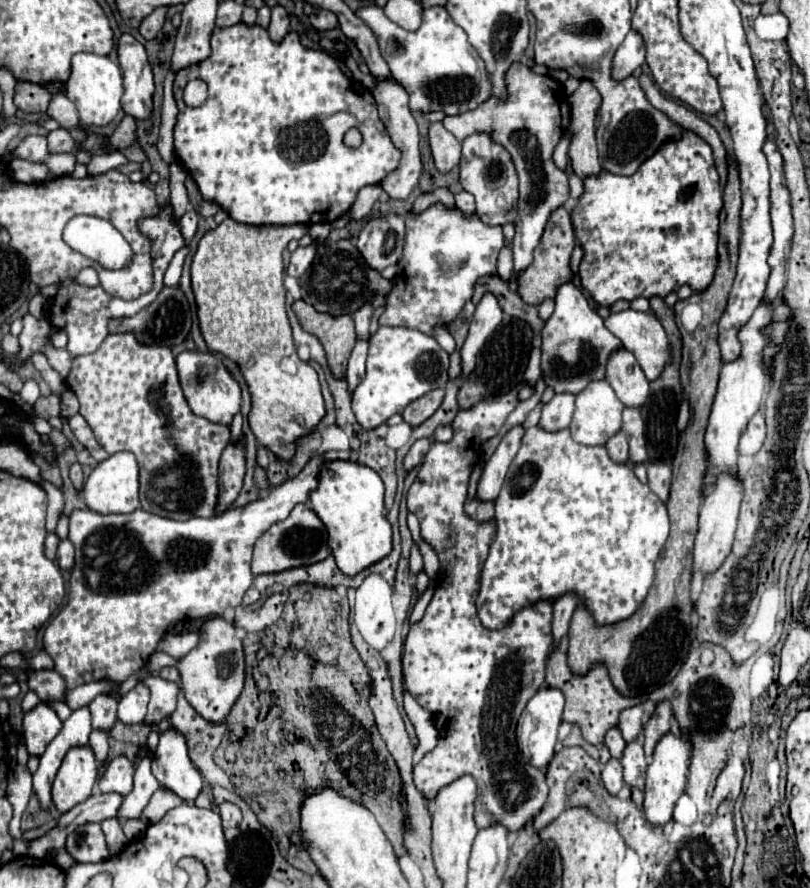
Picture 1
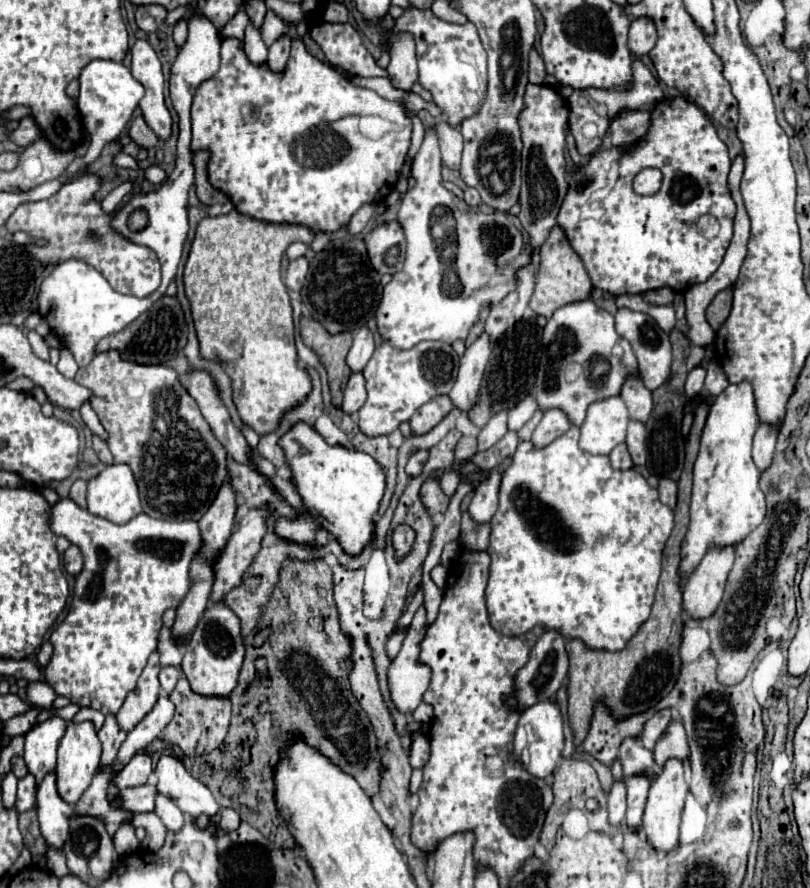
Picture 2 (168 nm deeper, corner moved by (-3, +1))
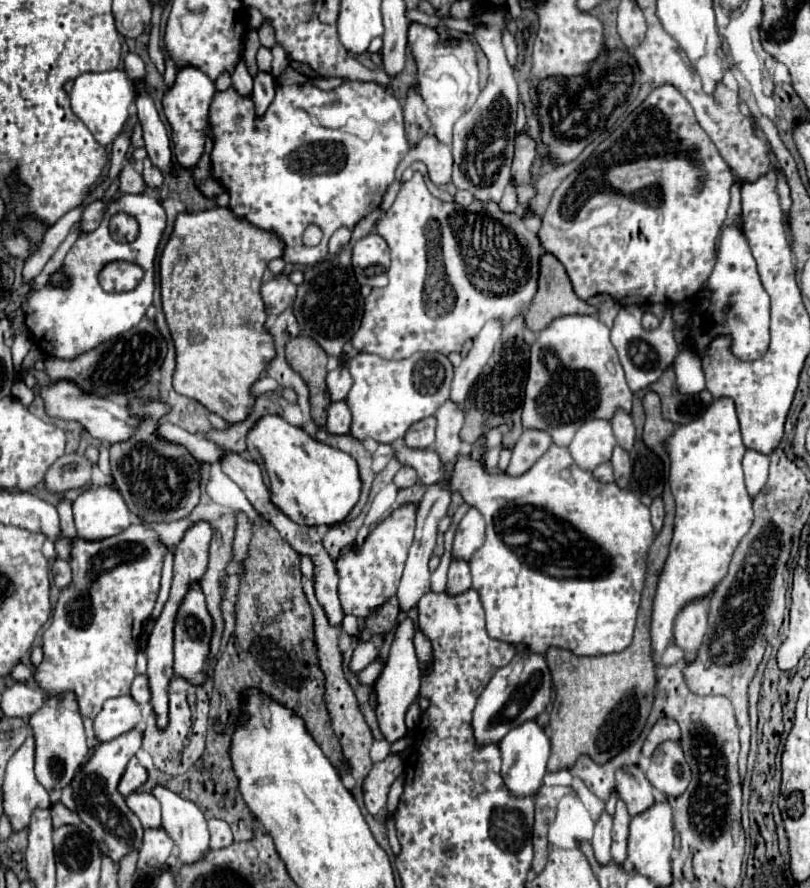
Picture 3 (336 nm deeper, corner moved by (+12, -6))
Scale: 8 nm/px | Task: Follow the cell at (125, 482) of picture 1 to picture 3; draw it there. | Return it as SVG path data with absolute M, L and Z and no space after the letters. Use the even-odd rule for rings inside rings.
M111 485L85 489L73 501L77 535L81 539L105 539L131 525L129 509L119 491Z

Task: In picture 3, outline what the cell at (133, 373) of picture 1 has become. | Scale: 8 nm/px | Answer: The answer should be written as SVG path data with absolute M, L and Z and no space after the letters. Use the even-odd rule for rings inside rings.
M129 397L127 411L139 421L139 425L131 439L109 447L109 461L113 483L123 495L131 515L147 525L189 517L201 497L201 463L183 445L171 443L157 433L161 419L171 407L151 397Z

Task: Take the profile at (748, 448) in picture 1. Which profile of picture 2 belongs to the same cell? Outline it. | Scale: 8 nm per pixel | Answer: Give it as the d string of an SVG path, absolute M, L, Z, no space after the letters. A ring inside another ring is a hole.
M760 424L758 426L758 430L754 434L752 458L754 458L754 464L758 466L760 472L770 468L770 464L772 464L772 456L774 456L774 448L776 448L776 438L778 438L776 428L772 428L768 424Z

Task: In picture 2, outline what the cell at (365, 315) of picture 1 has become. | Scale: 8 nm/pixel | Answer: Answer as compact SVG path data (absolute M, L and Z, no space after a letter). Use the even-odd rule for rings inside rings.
M366 326L354 330L352 336L354 336L354 342L352 342L352 348L346 356L346 364L350 366L352 372L362 372L374 352L374 336Z

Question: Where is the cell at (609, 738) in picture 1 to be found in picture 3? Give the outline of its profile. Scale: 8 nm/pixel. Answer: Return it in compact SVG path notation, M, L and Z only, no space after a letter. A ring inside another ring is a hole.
M619 769L615 773L617 781L617 793L619 797L627 803L627 809L631 815L637 815L645 811L645 807L651 807L655 797L653 797L653 785L647 781L641 769Z

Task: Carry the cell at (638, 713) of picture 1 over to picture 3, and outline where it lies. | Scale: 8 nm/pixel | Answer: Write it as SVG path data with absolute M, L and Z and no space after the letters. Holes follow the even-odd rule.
M659 719L653 727L651 727L651 731L649 731L649 735L647 735L647 739L645 739L645 743L643 743L643 749L641 749L641 753L645 755L645 757L651 757L651 753L655 751L655 747L659 745L659 743L663 743L663 741L679 741L679 737L681 737L681 731L679 731L679 727L677 727L677 723L673 721L673 719Z

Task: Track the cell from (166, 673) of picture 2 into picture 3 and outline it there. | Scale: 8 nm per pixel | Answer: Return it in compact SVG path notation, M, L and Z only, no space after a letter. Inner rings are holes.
M137 675L129 693L131 693L131 697L137 703L149 703L151 701L151 691L149 691L149 679L147 679L147 675Z

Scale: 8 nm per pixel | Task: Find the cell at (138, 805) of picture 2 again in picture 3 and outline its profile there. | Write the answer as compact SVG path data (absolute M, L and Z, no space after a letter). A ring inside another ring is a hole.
M131 793L125 797L127 807L139 817L141 825L147 827L159 827L161 825L161 805L151 793Z

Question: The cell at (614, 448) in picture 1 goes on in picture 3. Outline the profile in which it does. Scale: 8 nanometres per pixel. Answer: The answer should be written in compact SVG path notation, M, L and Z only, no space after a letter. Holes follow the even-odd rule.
M607 461L607 463L601 463L601 465L593 471L593 475L595 475L599 481L603 481L603 483L613 481L613 467L611 467L611 463L609 463L609 461Z

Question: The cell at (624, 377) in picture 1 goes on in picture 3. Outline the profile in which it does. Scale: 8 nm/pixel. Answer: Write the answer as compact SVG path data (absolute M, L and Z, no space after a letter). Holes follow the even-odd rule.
M617 409L613 419L611 419L611 425L613 425L613 433L617 437L617 443L621 447L625 447L627 451L631 451L633 439L635 439L635 427L633 427L631 415L627 411L623 411L623 409Z

